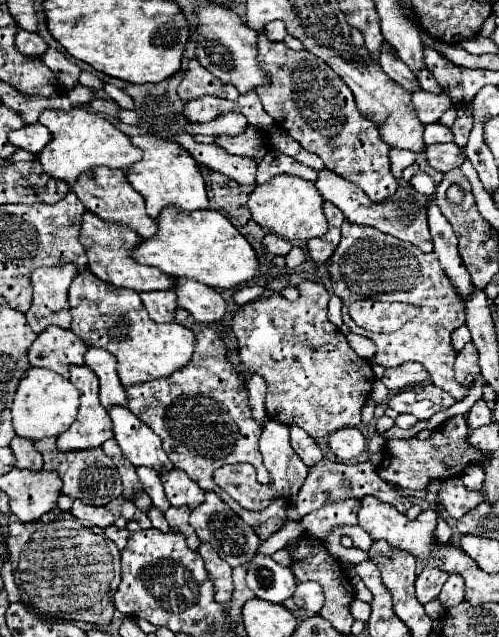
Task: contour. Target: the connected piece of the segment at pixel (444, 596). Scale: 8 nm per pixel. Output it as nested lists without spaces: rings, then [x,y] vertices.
[[[453,573],[453,575],[449,575],[449,579],[443,585],[443,589],[439,593],[439,601],[443,603],[443,607],[457,605],[459,599],[463,597],[463,591],[465,591],[465,585],[463,585],[461,575],[459,573]]]

